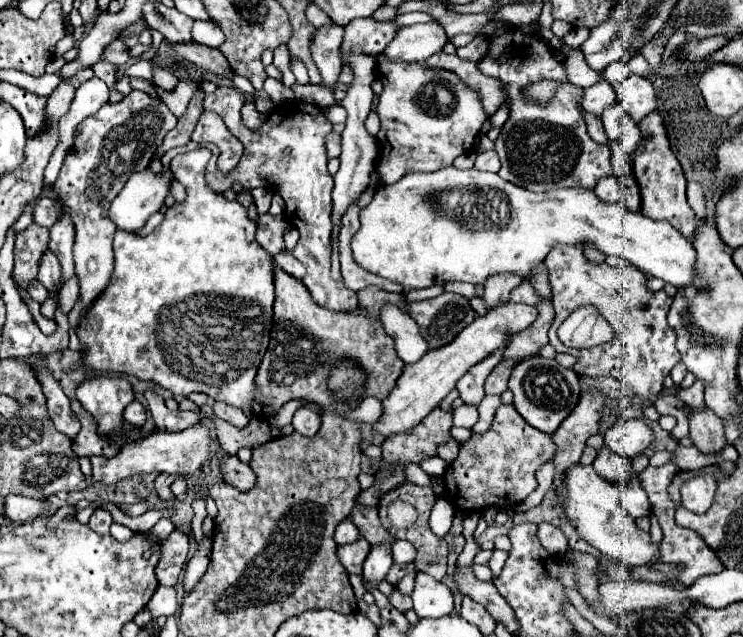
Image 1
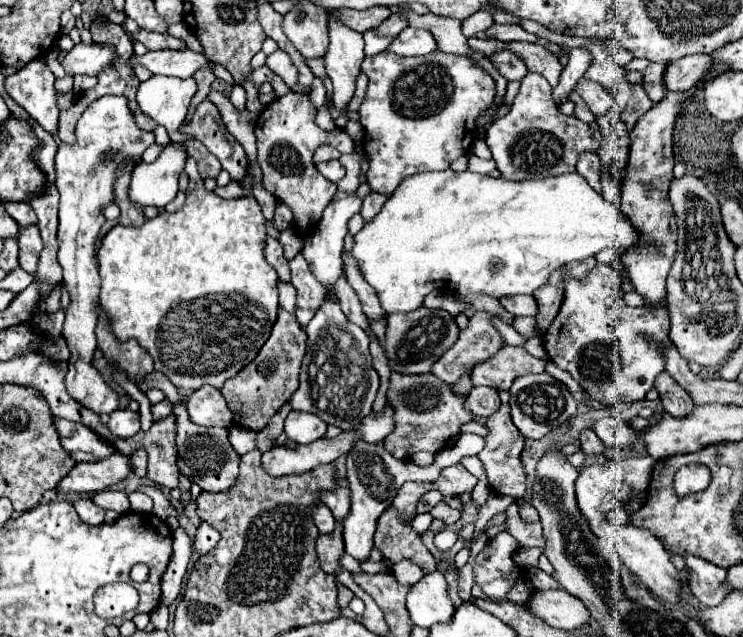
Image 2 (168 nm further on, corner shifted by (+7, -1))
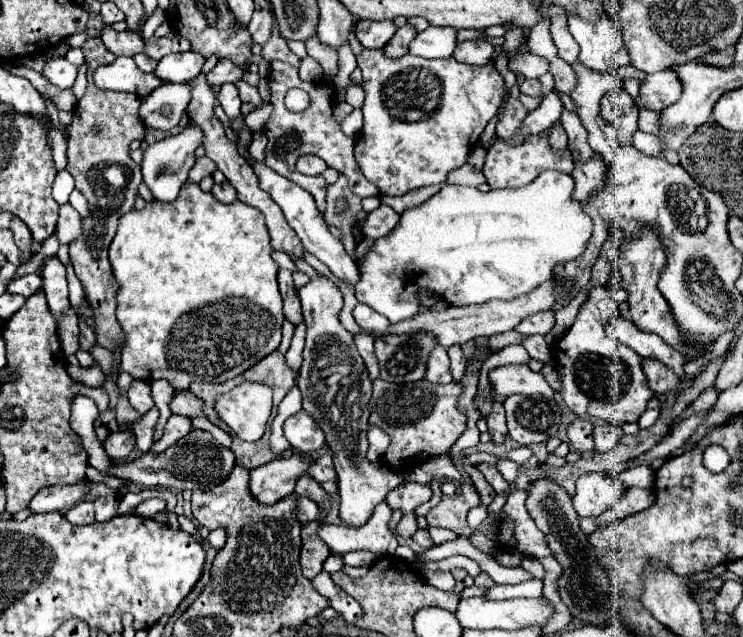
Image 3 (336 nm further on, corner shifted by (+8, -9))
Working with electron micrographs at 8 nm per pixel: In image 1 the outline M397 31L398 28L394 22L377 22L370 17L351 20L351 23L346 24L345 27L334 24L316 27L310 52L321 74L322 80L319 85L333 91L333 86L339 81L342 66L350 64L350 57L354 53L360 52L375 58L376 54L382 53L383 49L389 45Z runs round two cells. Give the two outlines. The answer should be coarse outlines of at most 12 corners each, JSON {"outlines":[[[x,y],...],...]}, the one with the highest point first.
{"outlines":[[[351,20],[344,27],[344,65],[354,53],[376,57],[398,31],[394,22]],[[316,27],[310,52],[319,85],[333,91],[344,66],[344,27]]]}

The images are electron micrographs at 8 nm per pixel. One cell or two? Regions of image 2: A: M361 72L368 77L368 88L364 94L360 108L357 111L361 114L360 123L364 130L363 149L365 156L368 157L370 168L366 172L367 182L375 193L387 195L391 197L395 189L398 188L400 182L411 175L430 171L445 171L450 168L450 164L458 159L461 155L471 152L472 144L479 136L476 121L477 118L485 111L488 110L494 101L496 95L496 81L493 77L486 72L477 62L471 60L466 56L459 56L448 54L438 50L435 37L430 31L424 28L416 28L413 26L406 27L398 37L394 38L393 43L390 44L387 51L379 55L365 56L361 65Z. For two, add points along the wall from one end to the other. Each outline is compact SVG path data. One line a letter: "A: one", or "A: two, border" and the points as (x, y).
A: two, border (387, 50), (402, 56), (425, 54), (437, 50)

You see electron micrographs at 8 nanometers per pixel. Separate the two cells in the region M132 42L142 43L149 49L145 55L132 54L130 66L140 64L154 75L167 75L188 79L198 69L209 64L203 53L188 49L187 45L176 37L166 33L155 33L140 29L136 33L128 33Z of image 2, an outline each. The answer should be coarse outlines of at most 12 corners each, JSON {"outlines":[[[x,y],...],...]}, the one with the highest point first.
{"outlines":[[[140,29],[128,33],[132,42],[149,51],[187,49],[167,32]],[[192,49],[132,54],[140,64],[154,75],[188,79],[209,64]]]}

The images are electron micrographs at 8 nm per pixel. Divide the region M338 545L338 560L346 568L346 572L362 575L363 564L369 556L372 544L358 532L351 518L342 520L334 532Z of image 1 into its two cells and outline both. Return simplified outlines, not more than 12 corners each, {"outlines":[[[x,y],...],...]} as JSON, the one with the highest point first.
{"outlines":[[[351,518],[334,532],[338,546],[354,544],[362,536]],[[366,538],[338,546],[346,572],[362,575],[372,544]]]}

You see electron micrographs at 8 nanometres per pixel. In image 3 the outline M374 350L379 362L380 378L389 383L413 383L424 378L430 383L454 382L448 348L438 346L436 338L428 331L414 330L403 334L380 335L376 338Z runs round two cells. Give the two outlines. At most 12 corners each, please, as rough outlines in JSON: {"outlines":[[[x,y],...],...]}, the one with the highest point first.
{"outlines":[[[424,330],[380,335],[380,378],[424,379],[436,338]],[[448,348],[430,353],[424,378],[430,383],[454,382]]]}

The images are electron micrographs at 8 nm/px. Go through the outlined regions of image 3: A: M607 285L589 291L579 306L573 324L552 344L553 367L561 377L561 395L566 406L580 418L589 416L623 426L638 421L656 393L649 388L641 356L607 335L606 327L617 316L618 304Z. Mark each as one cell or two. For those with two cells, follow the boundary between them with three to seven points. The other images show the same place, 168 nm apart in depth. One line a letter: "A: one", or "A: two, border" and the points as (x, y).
A: one

